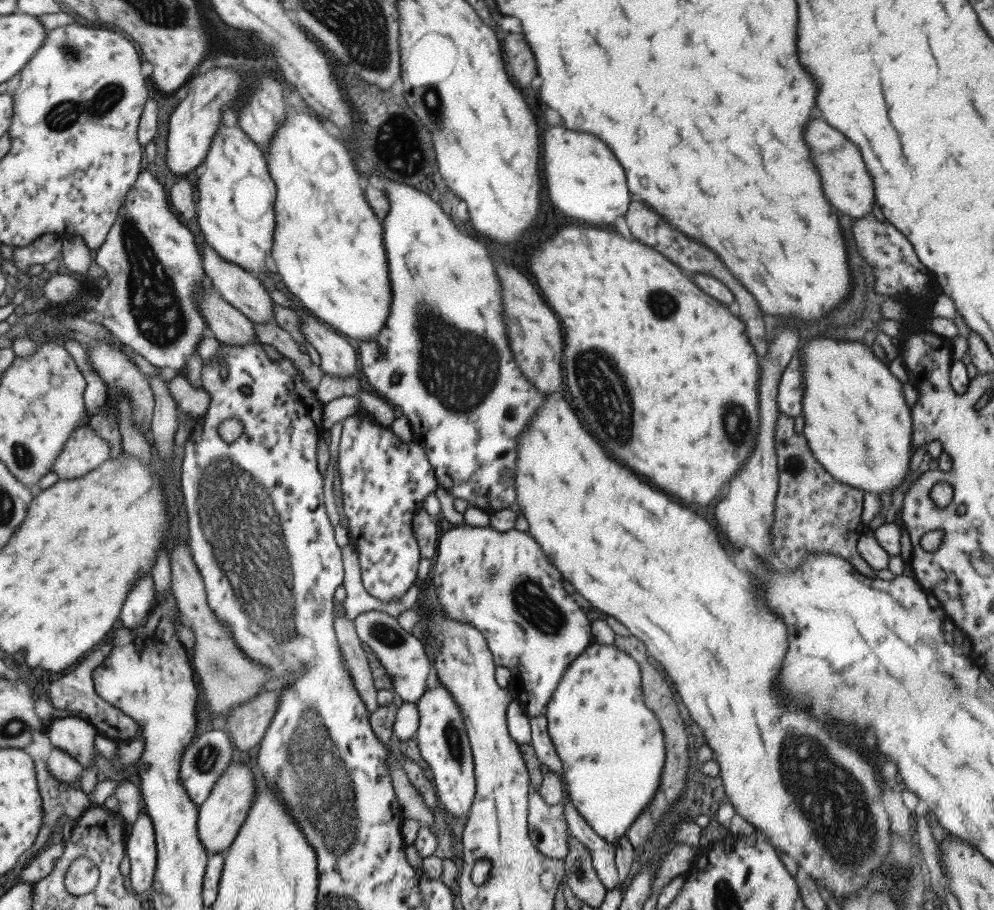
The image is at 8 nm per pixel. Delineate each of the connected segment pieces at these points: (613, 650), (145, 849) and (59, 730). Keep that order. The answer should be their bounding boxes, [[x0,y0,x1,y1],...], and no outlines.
[[546,642,666,846],[125,811,157,894],[45,718,98,767]]

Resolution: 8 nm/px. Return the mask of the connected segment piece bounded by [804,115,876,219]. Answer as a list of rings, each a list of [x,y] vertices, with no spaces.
[[[819,115],[812,117],[812,122],[808,122],[808,130],[804,132],[812,163],[816,165],[820,175],[824,196],[831,206],[856,219],[872,213],[872,204],[876,202],[876,188],[872,183],[872,175],[864,165],[860,149]]]

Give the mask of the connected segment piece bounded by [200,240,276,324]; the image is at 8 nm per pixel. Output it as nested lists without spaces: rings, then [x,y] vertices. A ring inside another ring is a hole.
[[[204,240],[200,244],[202,248],[202,268],[205,276],[215,286],[216,291],[221,295],[221,298],[230,304],[234,309],[240,310],[243,315],[246,315],[253,323],[272,322],[273,309],[276,308],[273,300],[270,298],[264,280],[253,275],[249,270],[242,266],[235,265],[233,262],[228,262],[214,251]]]

